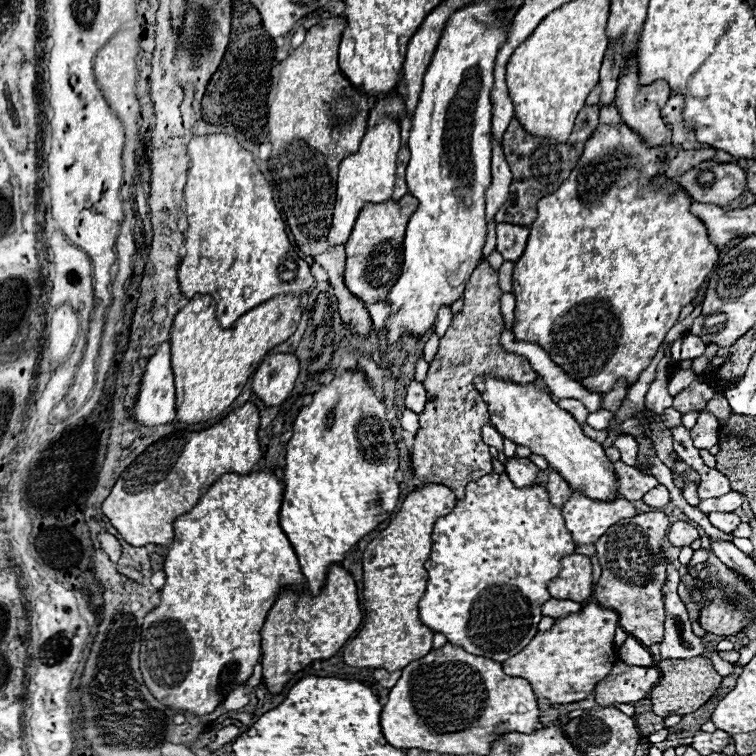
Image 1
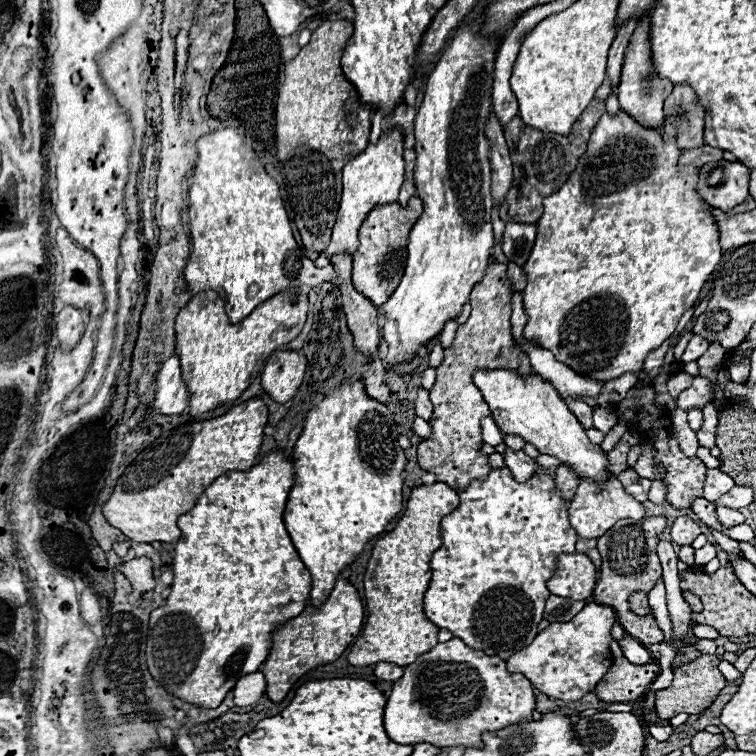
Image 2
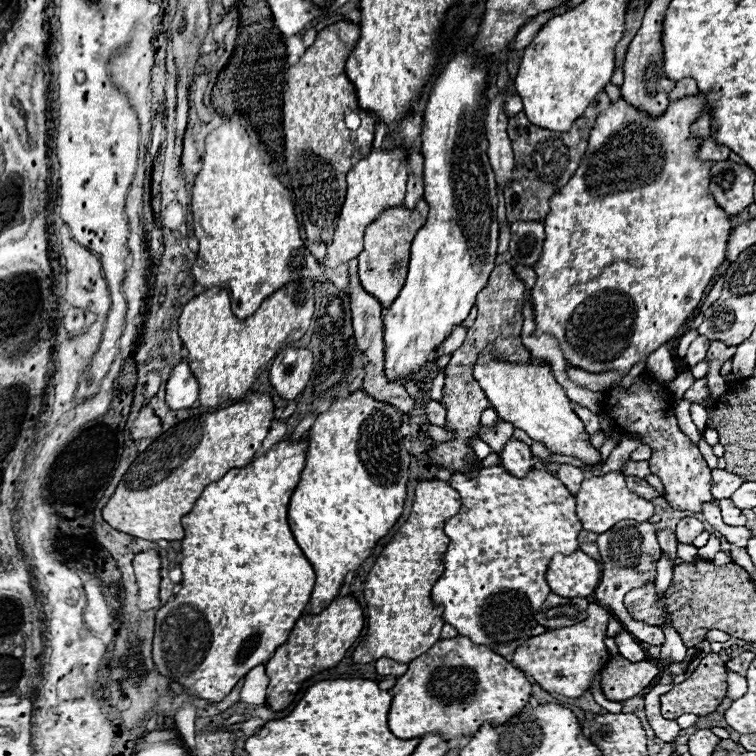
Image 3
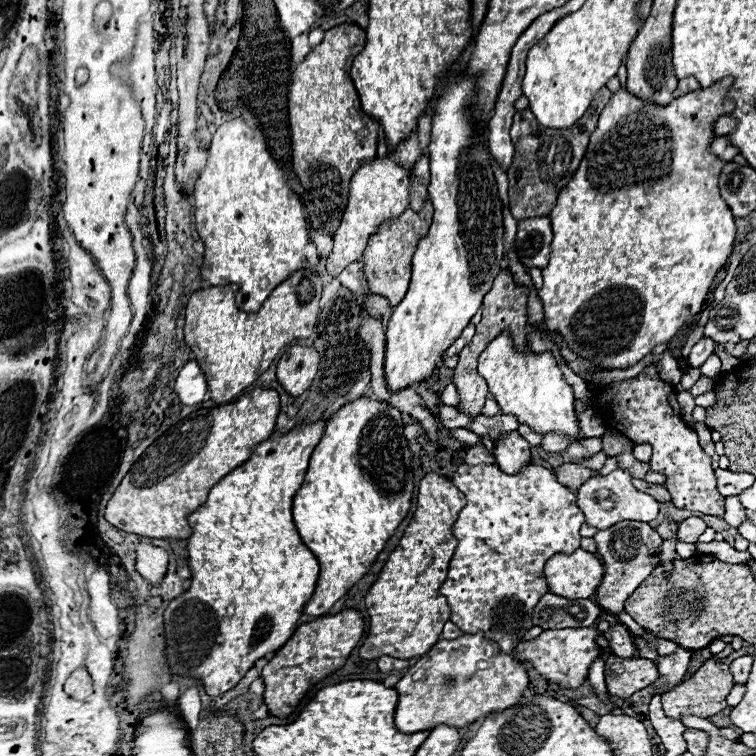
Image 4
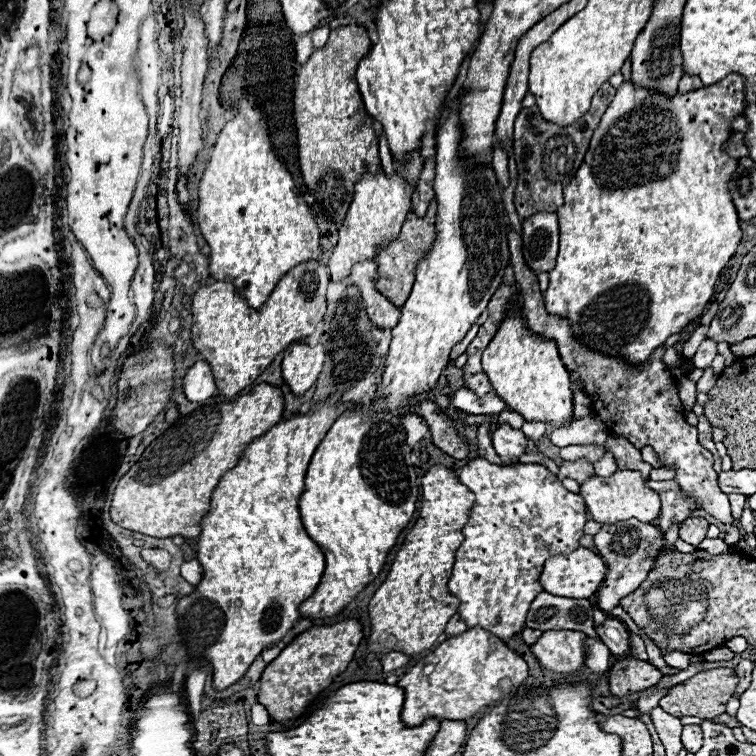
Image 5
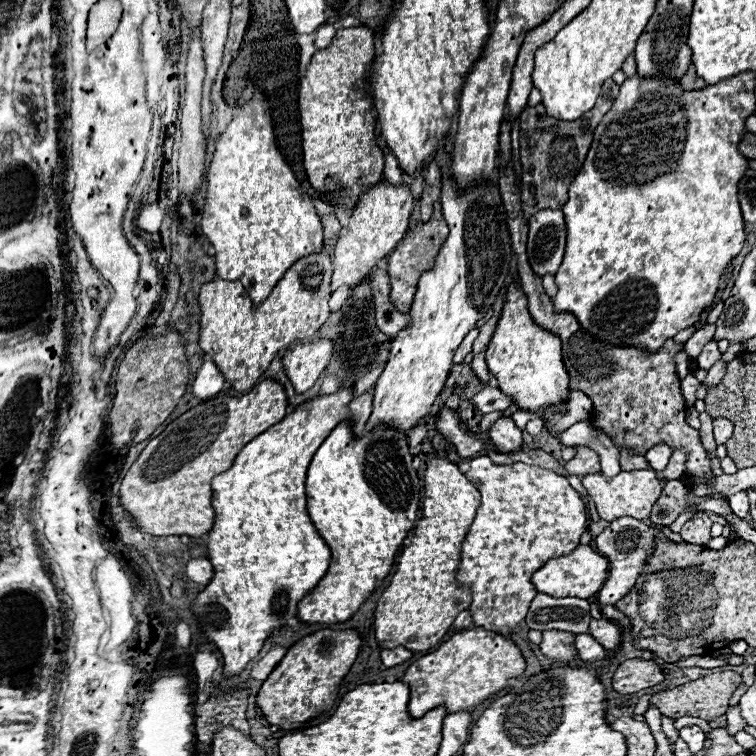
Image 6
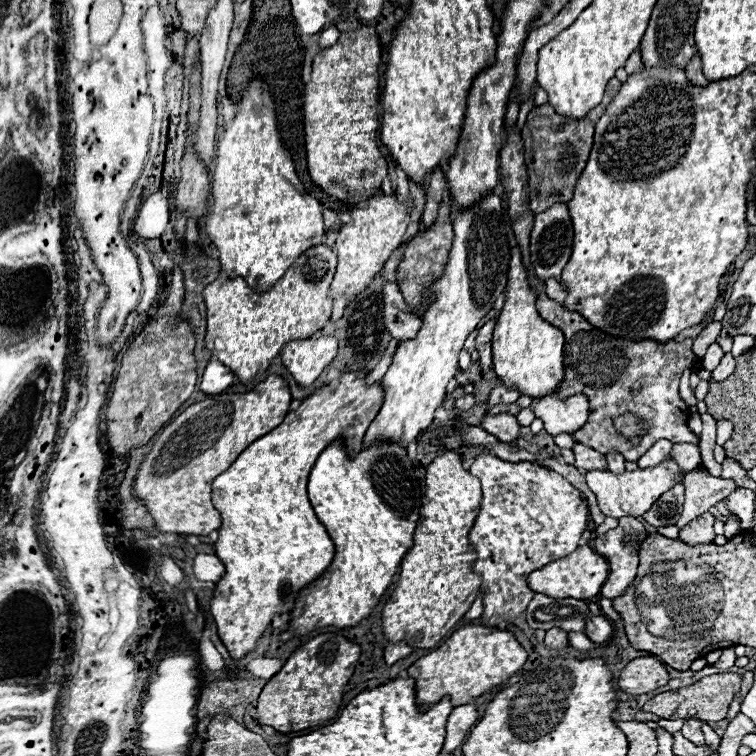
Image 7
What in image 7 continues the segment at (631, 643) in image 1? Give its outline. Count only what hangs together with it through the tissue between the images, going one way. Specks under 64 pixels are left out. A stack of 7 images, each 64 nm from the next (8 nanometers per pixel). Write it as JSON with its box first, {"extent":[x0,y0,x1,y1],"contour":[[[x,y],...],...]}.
{"extent":[586,616,614,644],"contour":[[[590,616],[586,622],[586,636],[598,644],[608,644],[612,640],[614,628],[604,616]]]}

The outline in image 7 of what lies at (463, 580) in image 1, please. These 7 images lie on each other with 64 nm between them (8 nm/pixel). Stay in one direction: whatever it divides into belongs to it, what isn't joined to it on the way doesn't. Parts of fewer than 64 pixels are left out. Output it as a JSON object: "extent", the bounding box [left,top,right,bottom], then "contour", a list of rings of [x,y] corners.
{"extent":[468,454,588,628],"contour":[[[480,454],[474,458],[470,474],[476,476],[482,486],[482,504],[468,536],[470,546],[476,554],[472,570],[482,576],[480,592],[484,594],[484,612],[480,616],[480,624],[492,628],[496,626],[496,622],[490,616],[498,616],[498,620],[510,622],[526,612],[532,596],[536,594],[528,588],[526,582],[530,572],[546,566],[556,558],[564,558],[578,548],[578,540],[588,522],[588,508],[586,502],[580,498],[580,492],[568,480],[544,466],[536,466],[530,462],[504,462],[494,454]]]}

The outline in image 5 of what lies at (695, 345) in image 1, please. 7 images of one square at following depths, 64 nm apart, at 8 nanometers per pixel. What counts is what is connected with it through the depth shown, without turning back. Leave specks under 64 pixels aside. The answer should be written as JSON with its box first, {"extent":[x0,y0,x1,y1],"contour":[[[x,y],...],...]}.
{"extent":[692,338,716,370],"contour":[[[706,338],[706,340],[698,346],[696,354],[692,356],[692,364],[694,364],[694,368],[702,368],[702,370],[706,370],[706,368],[712,364],[714,356],[716,356],[716,342]]]}

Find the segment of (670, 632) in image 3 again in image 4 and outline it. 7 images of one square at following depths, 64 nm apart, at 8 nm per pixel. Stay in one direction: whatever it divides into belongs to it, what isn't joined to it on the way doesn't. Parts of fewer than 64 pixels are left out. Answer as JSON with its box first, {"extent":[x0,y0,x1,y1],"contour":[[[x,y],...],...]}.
{"extent":[656,644,690,692],"contour":[[[676,644],[674,654],[658,656],[656,658],[656,664],[658,664],[658,670],[660,670],[658,684],[662,686],[658,692],[670,690],[684,676],[686,668],[688,668],[688,662],[690,662],[690,650],[684,648],[684,646],[678,646],[678,644]]]}

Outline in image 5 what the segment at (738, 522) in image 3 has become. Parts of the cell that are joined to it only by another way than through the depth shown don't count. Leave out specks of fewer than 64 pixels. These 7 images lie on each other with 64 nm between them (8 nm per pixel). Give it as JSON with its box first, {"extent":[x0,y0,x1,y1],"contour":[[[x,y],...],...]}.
{"extent":[730,494,746,522],"contour":[[[734,494],[734,496],[730,496],[730,508],[732,508],[732,518],[734,518],[734,522],[740,520],[742,512],[744,512],[744,506],[746,506],[746,496],[744,496],[744,494]]]}

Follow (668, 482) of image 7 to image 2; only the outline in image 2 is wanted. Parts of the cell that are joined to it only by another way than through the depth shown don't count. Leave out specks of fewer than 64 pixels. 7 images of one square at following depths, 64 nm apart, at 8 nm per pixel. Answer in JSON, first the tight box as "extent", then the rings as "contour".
{"extent":[568,476,644,538],"contour":[[[610,476],[604,484],[604,488],[600,490],[596,484],[592,482],[580,482],[574,498],[570,500],[570,508],[568,508],[568,514],[570,514],[570,524],[572,528],[576,530],[578,538],[600,538],[606,530],[610,530],[618,520],[622,518],[632,518],[632,520],[640,520],[644,518],[644,508],[640,502],[636,502],[632,496],[628,496],[622,488],[622,484]]]}

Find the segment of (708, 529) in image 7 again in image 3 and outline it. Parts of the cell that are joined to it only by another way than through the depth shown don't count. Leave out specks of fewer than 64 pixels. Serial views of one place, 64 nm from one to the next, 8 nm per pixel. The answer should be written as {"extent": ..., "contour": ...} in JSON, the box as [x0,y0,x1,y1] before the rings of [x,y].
{"extent":[676,518,704,544],"contour":[[[682,518],[676,524],[676,540],[680,544],[692,544],[700,532],[704,532],[704,524],[696,518]]]}

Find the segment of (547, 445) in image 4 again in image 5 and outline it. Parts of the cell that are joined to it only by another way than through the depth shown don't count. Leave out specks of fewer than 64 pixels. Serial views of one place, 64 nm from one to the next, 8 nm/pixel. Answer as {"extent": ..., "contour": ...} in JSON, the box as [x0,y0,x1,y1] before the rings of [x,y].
{"extent":[548,412,606,448],"contour":[[[592,412],[584,418],[570,422],[570,426],[556,428],[548,434],[550,442],[558,448],[566,448],[572,444],[598,444],[604,448],[606,436],[606,424]]]}

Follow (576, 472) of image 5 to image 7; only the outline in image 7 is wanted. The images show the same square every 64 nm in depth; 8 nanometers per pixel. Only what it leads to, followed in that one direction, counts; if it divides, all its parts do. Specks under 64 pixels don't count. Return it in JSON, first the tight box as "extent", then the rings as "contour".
{"extent":[574,444,606,470],"contour":[[[576,444],[574,448],[574,466],[580,470],[604,470],[606,464],[604,464],[604,456],[600,452],[596,452],[594,448],[588,448],[584,444]]]}

